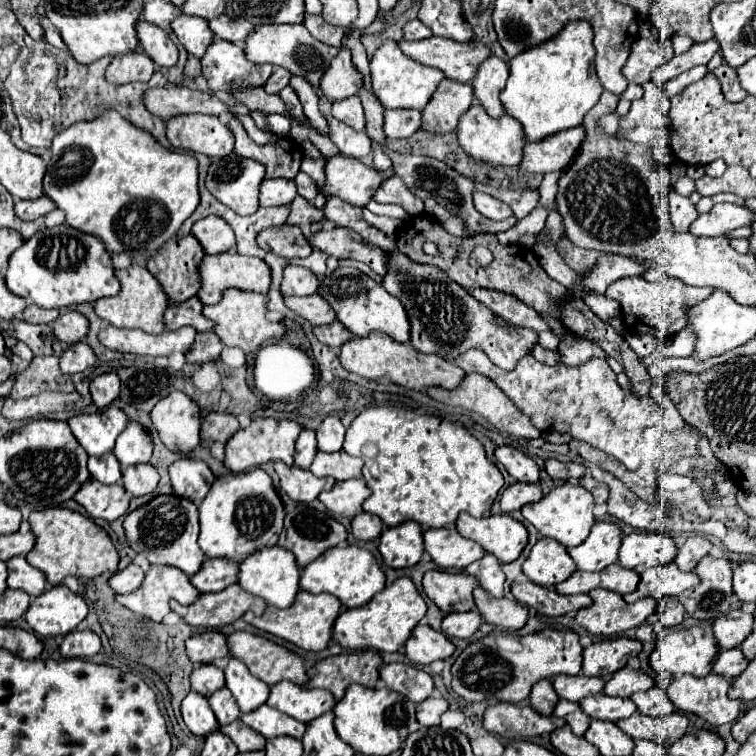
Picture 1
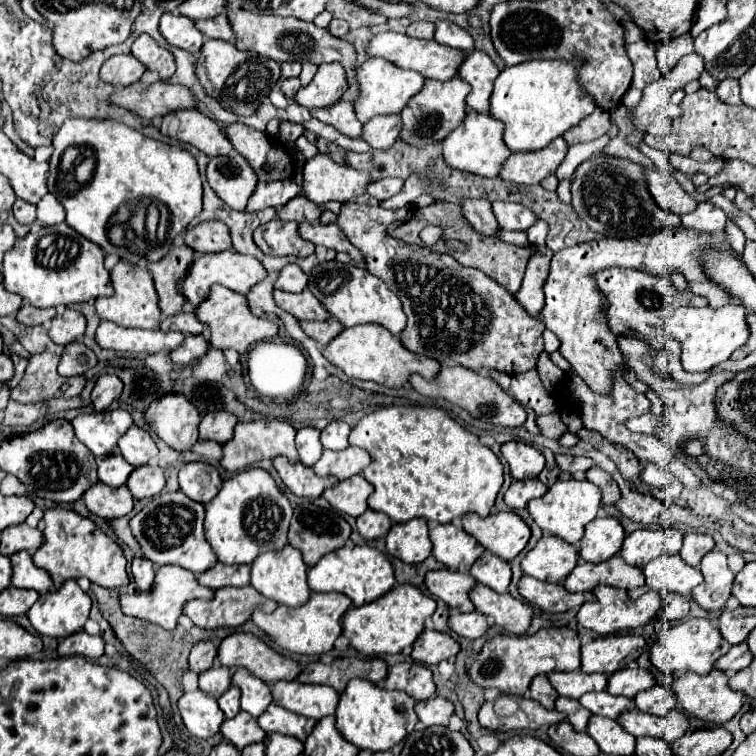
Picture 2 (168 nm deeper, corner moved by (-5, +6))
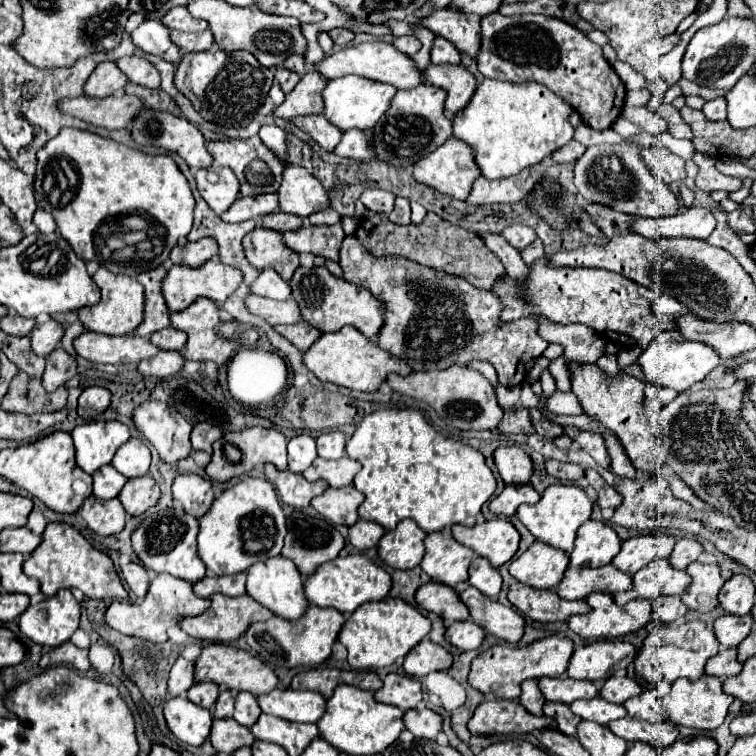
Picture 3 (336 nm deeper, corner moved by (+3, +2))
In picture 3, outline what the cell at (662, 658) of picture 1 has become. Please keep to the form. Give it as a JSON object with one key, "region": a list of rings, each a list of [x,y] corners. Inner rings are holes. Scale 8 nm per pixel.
{"region":[[[686,621],[682,625],[660,625],[656,629],[652,629],[648,633],[648,637],[644,639],[636,659],[634,659],[634,669],[636,675],[648,683],[658,683],[654,691],[660,695],[660,701],[665,694],[671,690],[671,684],[686,677],[690,681],[698,679],[700,675],[704,675],[704,665],[706,661],[718,653],[718,639],[714,637],[712,625],[702,623],[702,621]]]}

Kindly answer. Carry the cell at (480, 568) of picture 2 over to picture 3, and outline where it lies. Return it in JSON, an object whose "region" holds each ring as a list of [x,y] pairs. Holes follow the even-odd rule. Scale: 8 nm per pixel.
{"region":[[[474,557],[472,559],[472,565],[470,565],[470,579],[468,579],[468,583],[472,585],[472,587],[476,587],[476,589],[480,589],[486,597],[490,597],[490,599],[494,599],[494,597],[498,597],[498,593],[500,593],[500,589],[502,589],[502,575],[498,573],[498,569],[496,567],[492,567],[490,563],[488,563],[488,559],[484,559],[484,557]]]}

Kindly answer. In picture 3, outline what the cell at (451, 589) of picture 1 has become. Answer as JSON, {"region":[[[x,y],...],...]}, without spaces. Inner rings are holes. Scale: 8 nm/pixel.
{"region":[[[430,581],[422,585],[416,593],[416,603],[426,609],[436,613],[438,617],[444,619],[444,623],[454,623],[454,621],[466,621],[470,617],[468,607],[460,601],[460,595],[448,587],[440,585],[436,581]]]}

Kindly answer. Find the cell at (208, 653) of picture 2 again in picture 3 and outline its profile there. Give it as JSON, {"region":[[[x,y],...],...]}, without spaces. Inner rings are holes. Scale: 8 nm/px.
{"region":[[[178,657],[176,663],[174,663],[172,669],[170,669],[168,697],[184,695],[192,685],[194,685],[194,663]]]}

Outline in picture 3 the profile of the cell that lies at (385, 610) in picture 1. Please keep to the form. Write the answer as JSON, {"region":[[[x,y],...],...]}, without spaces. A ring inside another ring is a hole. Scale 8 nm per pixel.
{"region":[[[386,597],[386,599],[378,601],[378,603],[364,603],[364,605],[360,605],[348,617],[348,621],[346,621],[344,629],[340,631],[338,639],[348,649],[348,663],[350,663],[352,669],[356,669],[356,671],[374,671],[374,669],[392,665],[398,657],[406,657],[408,651],[412,647],[416,647],[428,633],[430,633],[430,619],[426,615],[422,615],[418,609],[414,609],[412,605],[408,605],[402,599]]]}

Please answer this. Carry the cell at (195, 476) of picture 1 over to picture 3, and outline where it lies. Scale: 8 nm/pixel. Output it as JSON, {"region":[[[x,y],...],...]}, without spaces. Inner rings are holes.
{"region":[[[178,475],[174,479],[172,493],[178,505],[196,519],[200,519],[214,501],[212,483],[200,475]]]}

